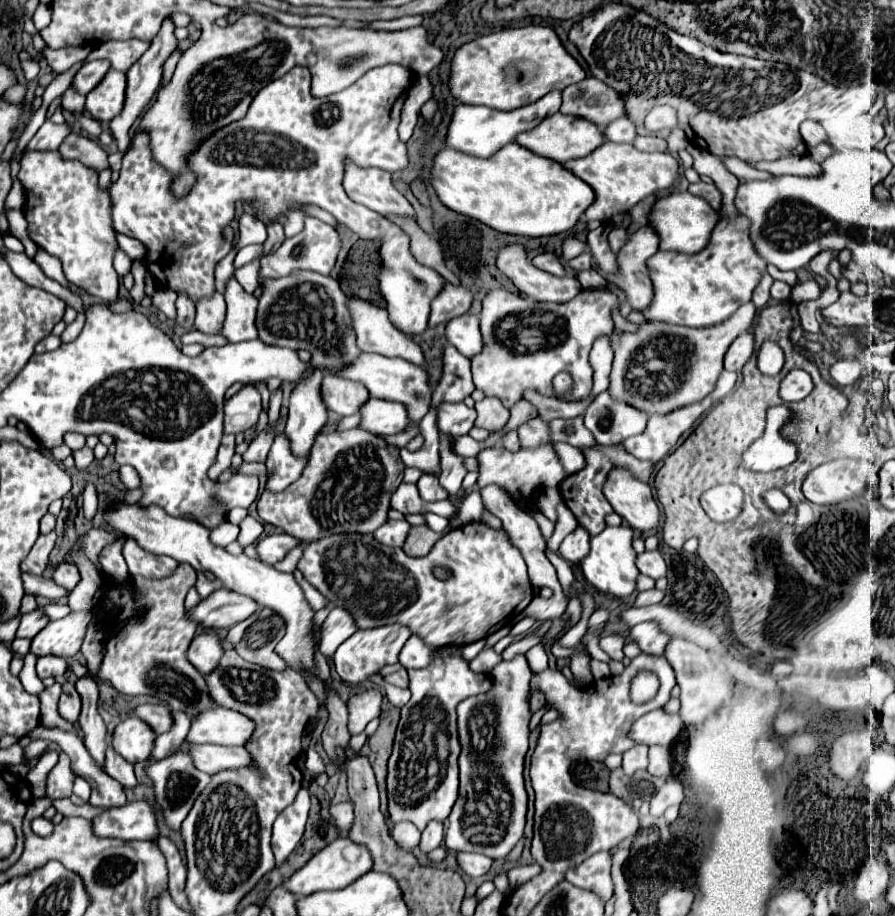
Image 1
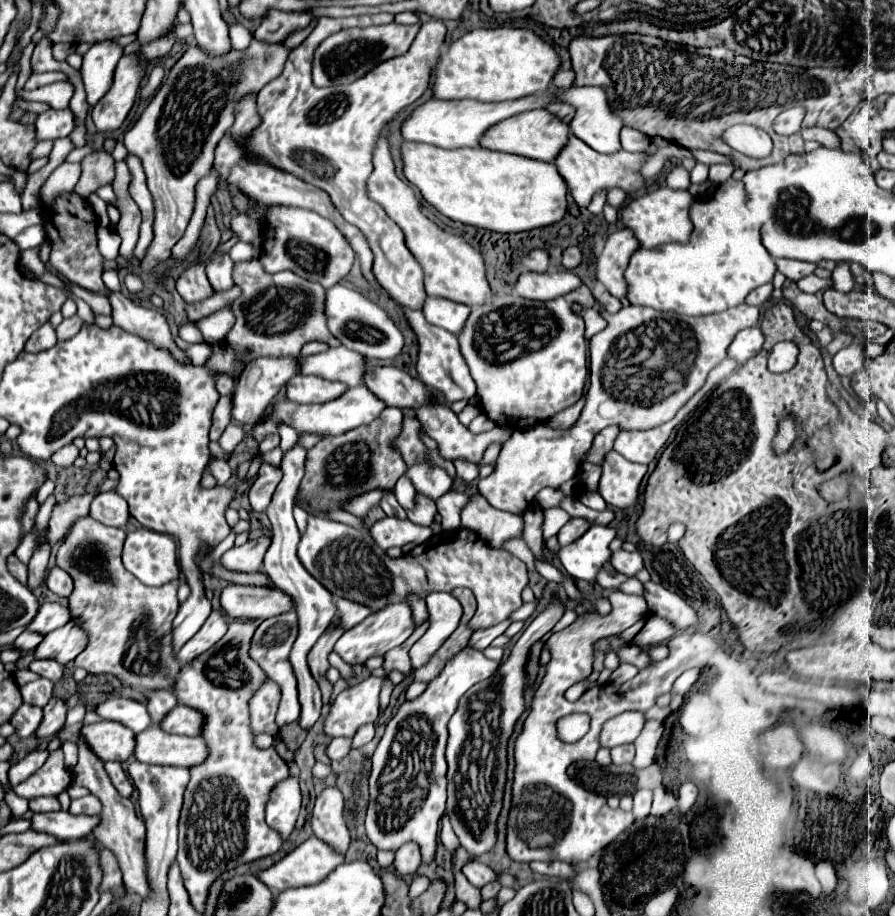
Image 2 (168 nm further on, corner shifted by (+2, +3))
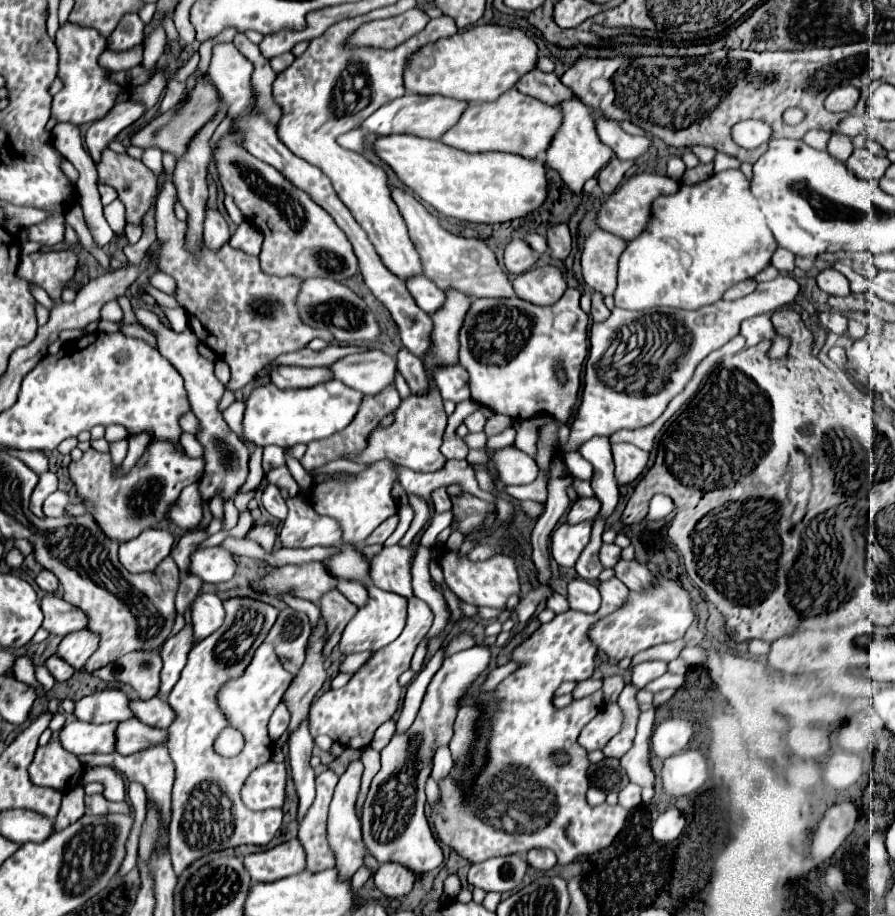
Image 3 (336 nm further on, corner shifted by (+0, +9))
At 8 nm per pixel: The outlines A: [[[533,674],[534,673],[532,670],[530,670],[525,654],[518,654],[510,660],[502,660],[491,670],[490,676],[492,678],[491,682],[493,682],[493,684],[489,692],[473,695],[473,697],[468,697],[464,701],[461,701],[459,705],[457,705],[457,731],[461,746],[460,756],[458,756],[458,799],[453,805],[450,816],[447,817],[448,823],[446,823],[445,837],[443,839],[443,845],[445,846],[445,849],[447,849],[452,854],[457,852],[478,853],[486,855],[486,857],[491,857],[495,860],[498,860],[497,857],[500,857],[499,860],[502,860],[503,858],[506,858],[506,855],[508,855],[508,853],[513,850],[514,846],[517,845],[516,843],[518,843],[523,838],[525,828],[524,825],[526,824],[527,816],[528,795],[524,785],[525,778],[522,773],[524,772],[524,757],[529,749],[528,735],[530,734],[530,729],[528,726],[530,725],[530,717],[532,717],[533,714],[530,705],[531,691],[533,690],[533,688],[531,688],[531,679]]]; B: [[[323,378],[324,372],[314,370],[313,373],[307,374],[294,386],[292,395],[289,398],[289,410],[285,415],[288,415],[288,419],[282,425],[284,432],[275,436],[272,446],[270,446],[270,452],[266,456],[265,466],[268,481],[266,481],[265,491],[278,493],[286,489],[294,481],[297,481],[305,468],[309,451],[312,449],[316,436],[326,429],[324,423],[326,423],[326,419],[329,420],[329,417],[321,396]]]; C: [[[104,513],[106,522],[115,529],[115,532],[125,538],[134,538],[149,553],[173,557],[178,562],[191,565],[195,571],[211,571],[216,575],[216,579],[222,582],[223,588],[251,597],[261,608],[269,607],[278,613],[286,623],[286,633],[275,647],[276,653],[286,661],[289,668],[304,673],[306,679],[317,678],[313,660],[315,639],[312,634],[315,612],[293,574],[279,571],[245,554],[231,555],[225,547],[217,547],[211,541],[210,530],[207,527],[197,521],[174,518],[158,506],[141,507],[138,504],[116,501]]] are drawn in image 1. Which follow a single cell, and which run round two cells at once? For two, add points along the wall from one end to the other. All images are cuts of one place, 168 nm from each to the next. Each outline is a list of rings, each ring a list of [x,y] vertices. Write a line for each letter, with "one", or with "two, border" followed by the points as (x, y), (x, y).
A: one
B: two, border (283, 433), (292, 452), (297, 457), (306, 458)
C: one

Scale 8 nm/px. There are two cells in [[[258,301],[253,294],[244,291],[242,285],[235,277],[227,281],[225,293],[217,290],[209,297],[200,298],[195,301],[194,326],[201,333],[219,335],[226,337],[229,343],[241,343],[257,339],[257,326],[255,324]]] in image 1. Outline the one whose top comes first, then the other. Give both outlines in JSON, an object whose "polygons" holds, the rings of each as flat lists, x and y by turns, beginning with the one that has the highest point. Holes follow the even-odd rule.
{"polygons":[[[235,277,227,281,225,293,226,318,219,336,226,337,229,343,241,343,257,339,255,324,258,301,253,294,244,291]],[[217,290,209,297,195,301,194,326,201,333,217,335,226,318,226,302,223,293]]]}

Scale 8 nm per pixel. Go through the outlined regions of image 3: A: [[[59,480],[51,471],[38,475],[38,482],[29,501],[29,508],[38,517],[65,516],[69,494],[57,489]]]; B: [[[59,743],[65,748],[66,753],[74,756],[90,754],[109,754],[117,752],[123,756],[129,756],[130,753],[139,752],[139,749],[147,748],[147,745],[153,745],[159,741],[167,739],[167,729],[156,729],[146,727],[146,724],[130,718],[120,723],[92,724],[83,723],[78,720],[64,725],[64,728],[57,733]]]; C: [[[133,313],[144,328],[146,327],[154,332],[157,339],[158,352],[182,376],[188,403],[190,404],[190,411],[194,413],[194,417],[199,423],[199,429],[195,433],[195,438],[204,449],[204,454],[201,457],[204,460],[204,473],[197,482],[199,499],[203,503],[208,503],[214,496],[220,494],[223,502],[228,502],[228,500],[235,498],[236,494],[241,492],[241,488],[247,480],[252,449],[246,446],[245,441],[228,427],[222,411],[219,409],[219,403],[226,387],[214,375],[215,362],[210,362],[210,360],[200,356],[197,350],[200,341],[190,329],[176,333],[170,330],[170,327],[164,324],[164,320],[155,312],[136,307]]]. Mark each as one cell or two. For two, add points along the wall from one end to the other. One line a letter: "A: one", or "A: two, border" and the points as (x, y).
A: two, border (57, 489), (42, 503), (41, 509), (45, 516)
B: two, border (117, 723), (114, 729), (115, 750)
C: one

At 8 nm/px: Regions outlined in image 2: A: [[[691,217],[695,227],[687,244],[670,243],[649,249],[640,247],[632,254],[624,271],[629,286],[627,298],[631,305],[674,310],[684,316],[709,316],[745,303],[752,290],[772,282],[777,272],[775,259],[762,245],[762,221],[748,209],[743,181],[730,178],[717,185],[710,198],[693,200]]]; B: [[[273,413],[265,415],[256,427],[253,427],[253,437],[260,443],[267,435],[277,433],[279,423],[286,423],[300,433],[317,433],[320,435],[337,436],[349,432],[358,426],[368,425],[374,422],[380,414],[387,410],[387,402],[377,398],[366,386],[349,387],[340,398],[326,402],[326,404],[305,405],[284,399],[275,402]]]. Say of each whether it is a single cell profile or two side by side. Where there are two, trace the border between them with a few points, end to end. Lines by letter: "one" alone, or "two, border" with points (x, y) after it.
A: one
B: one

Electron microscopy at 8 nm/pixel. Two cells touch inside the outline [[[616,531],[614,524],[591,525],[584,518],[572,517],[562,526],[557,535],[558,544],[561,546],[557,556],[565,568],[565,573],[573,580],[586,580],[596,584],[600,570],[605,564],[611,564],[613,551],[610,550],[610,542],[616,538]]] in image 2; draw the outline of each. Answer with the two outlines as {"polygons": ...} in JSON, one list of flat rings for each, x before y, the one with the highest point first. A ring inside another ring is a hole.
{"polygons":[[[572,517,562,528,558,531,558,544,568,546,572,542,577,542,590,529,591,524,580,517]],[[614,524,591,525,590,529,577,542,560,547,557,556,565,573,573,580,595,583,605,564,611,564,613,551,610,542,616,538]]]}

